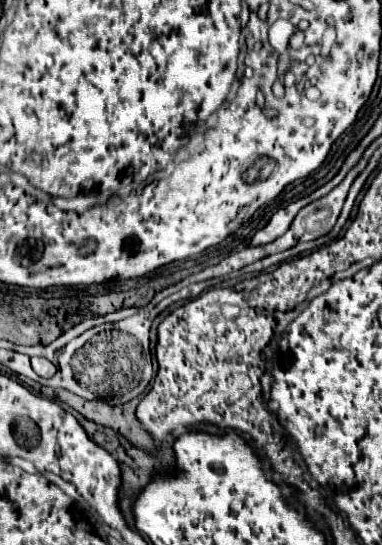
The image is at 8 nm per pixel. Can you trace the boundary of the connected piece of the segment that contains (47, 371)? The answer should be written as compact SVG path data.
M32 357L32 369L34 369L40 377L46 377L46 379L56 373L56 367L54 367L48 359L44 359L44 357Z

